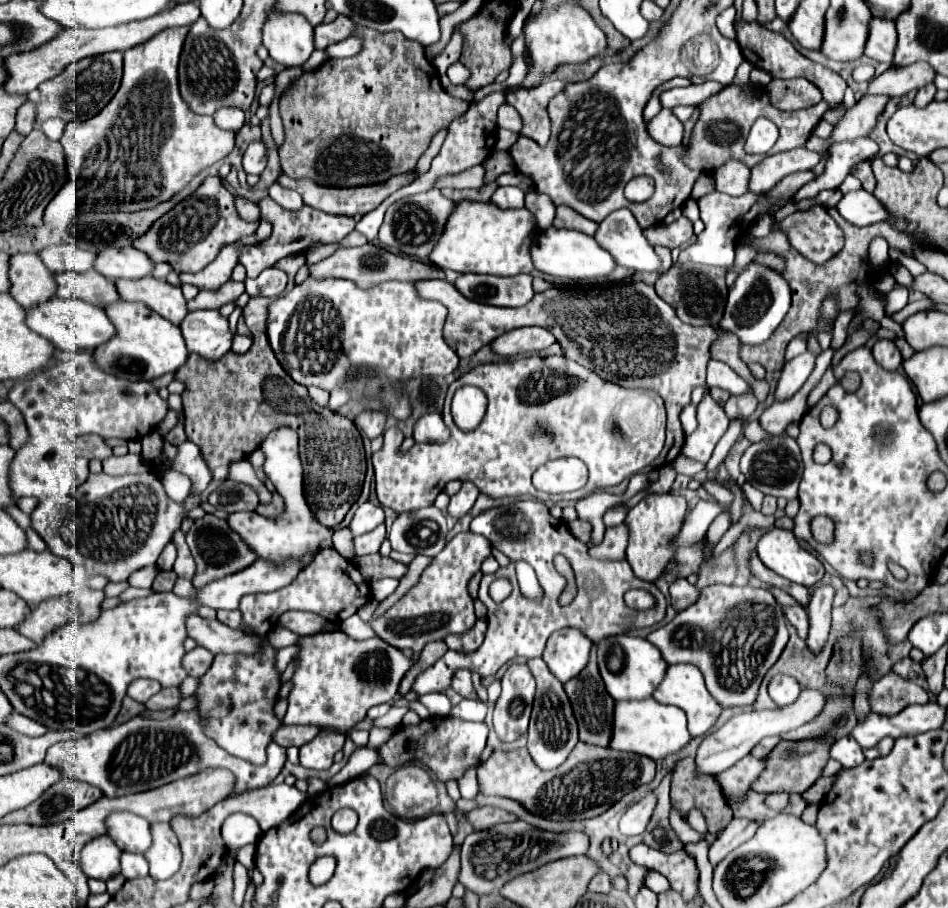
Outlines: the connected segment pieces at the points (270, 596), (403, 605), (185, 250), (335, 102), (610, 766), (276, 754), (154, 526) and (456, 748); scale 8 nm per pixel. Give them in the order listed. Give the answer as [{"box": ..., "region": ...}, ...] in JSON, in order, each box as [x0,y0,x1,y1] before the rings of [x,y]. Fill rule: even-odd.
[{"box":[240,542,370,634],"region":[[[326,542],[322,552],[318,552],[318,556],[294,578],[294,584],[288,584],[278,592],[242,596],[240,612],[244,622],[252,626],[258,634],[268,634],[272,628],[276,628],[278,624],[276,620],[288,610],[306,610],[306,612],[316,612],[328,620],[340,620],[342,612],[346,612],[346,618],[350,618],[368,600],[370,600],[370,586],[366,584],[366,580],[362,580],[362,574],[358,572],[356,564],[342,558],[332,548],[332,544]]]},{"box":[370,532,490,662],"region":[[[474,532],[456,534],[424,568],[418,584],[412,586],[384,616],[374,620],[370,626],[384,642],[392,644],[394,648],[412,650],[414,662],[428,642],[444,640],[448,634],[468,632],[476,622],[474,600],[468,594],[468,582],[480,570],[480,564],[486,556],[490,556],[490,542],[484,536]]]},{"box":[132,176,258,272],"region":[[[206,176],[196,192],[160,216],[146,234],[132,240],[132,246],[154,262],[168,262],[176,272],[200,272],[218,256],[224,244],[234,244],[242,236],[254,234],[256,228],[258,222],[244,222],[238,216],[232,194],[224,188],[222,180],[218,176]]]},{"box":[280,26,468,188],"region":[[[356,26],[356,30],[352,32],[352,36],[358,36],[362,38],[362,50],[356,54],[356,56],[350,56],[350,58],[332,58],[332,60],[326,60],[318,70],[310,72],[310,74],[304,74],[300,76],[292,90],[280,98],[280,118],[284,122],[284,132],[286,132],[286,140],[284,140],[284,146],[280,148],[280,162],[282,162],[282,172],[314,172],[314,180],[322,186],[332,186],[332,188],[352,188],[352,186],[368,186],[368,184],[378,184],[378,182],[384,182],[396,174],[406,174],[408,170],[412,170],[418,162],[418,158],[426,152],[426,148],[430,146],[430,140],[432,136],[438,132],[438,130],[444,130],[454,118],[462,116],[462,112],[466,112],[468,108],[468,102],[464,100],[458,100],[458,98],[452,98],[440,84],[438,76],[434,74],[436,68],[432,66],[432,62],[422,56],[424,48],[418,44],[418,42],[412,42],[408,38],[404,38],[400,32],[388,32],[388,34],[382,34],[382,32],[374,32],[372,28],[362,28],[362,26]]]},{"box":[480,742,654,820],"region":[[[578,742],[566,762],[556,770],[540,770],[526,748],[512,752],[494,752],[480,768],[480,792],[520,800],[530,812],[548,820],[586,820],[606,812],[626,792],[650,784],[654,778],[654,760],[630,752],[616,752]],[[560,796],[560,804],[558,804]]]},{"box":[72,712,286,798],"region":[[[176,712],[168,720],[132,718],[126,724],[92,732],[76,740],[72,776],[86,784],[100,788],[108,798],[124,796],[126,788],[158,788],[166,782],[198,774],[206,768],[226,768],[236,776],[234,792],[268,786],[282,770],[286,762],[286,750],[278,744],[270,744],[266,750],[266,764],[254,766],[242,758],[230,756],[212,738],[204,736],[198,712]]]},{"box":[30,442,212,582],"region":[[[190,442],[178,446],[178,458],[172,468],[188,474],[196,488],[196,496],[188,498],[186,504],[176,504],[166,496],[156,470],[128,476],[108,476],[102,472],[98,476],[90,474],[88,482],[80,486],[74,512],[48,510],[48,498],[40,500],[30,516],[32,528],[40,534],[52,554],[68,558],[72,564],[80,564],[82,558],[90,576],[102,574],[110,582],[124,582],[132,572],[156,564],[160,552],[172,540],[174,530],[180,528],[182,512],[198,506],[198,494],[212,480],[200,448]],[[50,516],[54,516],[54,524],[50,524]]]},{"box":[378,718,488,780],"region":[[[430,718],[422,722],[420,726],[400,726],[398,732],[382,746],[378,748],[382,756],[382,764],[398,768],[412,760],[420,760],[424,766],[428,766],[436,776],[446,780],[458,780],[470,766],[474,766],[486,746],[488,726],[484,722],[466,722],[456,718]]]}]

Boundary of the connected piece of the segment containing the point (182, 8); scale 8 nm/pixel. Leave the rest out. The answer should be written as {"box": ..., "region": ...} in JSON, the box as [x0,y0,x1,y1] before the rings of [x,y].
{"box":[4,2,198,94],"region":[[[188,2],[188,4],[178,4],[172,10],[164,10],[158,12],[158,16],[154,18],[146,18],[146,20],[138,20],[138,22],[130,22],[130,24],[120,24],[120,26],[112,26],[112,28],[96,28],[96,30],[62,30],[58,32],[58,36],[30,52],[20,52],[20,54],[12,54],[6,58],[6,70],[10,72],[10,80],[4,84],[4,90],[8,92],[16,92],[16,94],[28,94],[32,90],[36,90],[44,80],[50,80],[54,76],[58,76],[68,64],[78,62],[86,56],[98,56],[102,52],[124,52],[136,44],[142,44],[146,40],[150,40],[154,34],[158,34],[164,28],[170,26],[190,26],[194,24],[198,18],[198,4]]]}

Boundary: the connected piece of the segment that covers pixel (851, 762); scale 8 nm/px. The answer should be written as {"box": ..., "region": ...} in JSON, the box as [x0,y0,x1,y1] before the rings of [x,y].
{"box":[830,738,864,768],"region":[[[840,738],[830,748],[830,758],[838,760],[844,768],[854,768],[864,762],[862,748],[852,738]]]}

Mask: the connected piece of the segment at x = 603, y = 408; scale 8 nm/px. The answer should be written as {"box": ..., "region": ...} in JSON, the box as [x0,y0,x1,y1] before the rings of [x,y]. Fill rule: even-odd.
{"box":[372,356,666,514],"region":[[[526,356],[518,360],[492,362],[482,364],[460,376],[450,384],[442,418],[450,428],[450,440],[444,444],[414,444],[406,454],[400,454],[396,448],[402,444],[402,432],[398,428],[388,428],[384,432],[384,446],[380,452],[372,454],[372,464],[376,472],[376,494],[382,506],[392,508],[396,514],[412,512],[424,506],[432,506],[436,496],[444,490],[444,486],[454,480],[470,480],[478,486],[478,490],[494,500],[498,498],[516,498],[516,496],[532,496],[538,500],[556,500],[552,494],[538,492],[532,486],[532,474],[538,466],[548,460],[576,456],[588,466],[588,484],[572,494],[562,498],[578,500],[592,494],[598,488],[608,488],[620,484],[624,478],[638,474],[648,468],[652,460],[662,452],[664,446],[664,430],[666,430],[666,410],[664,402],[654,390],[626,390],[616,384],[604,382],[588,368],[564,358],[564,356]],[[460,386],[478,386],[488,396],[488,410],[482,424],[472,432],[462,432],[456,428],[450,416],[450,400]]]}

